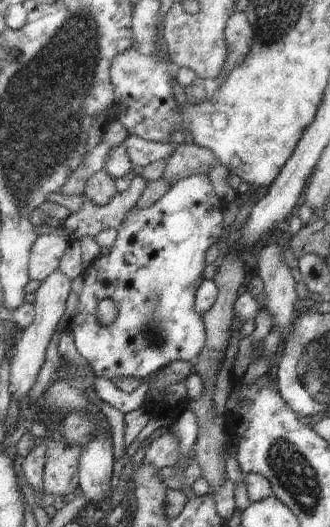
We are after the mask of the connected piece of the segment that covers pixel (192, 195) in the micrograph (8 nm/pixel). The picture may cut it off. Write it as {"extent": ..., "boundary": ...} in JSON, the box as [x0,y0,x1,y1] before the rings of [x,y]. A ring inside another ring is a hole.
{"extent":[68,175,224,379],"boundary":[[[190,175],[181,178],[174,183],[152,206],[139,209],[132,207],[122,219],[122,222],[115,228],[116,236],[114,244],[110,247],[108,254],[96,257],[88,268],[82,270],[83,281],[82,290],[78,295],[76,305],[76,314],[69,320],[68,330],[73,336],[74,348],[86,359],[87,366],[91,372],[97,377],[110,379],[119,376],[141,378],[156,373],[158,370],[165,367],[167,364],[176,361],[193,362],[195,356],[201,351],[204,346],[205,330],[201,319],[201,314],[194,308],[195,292],[203,280],[202,271],[205,267],[205,252],[209,246],[216,244],[220,239],[220,234],[224,229],[222,221],[222,213],[220,213],[220,201],[212,191],[208,177],[206,175]],[[102,299],[110,299],[114,301],[116,307],[116,318],[112,324],[102,326],[95,317],[95,310],[98,301]]]}

